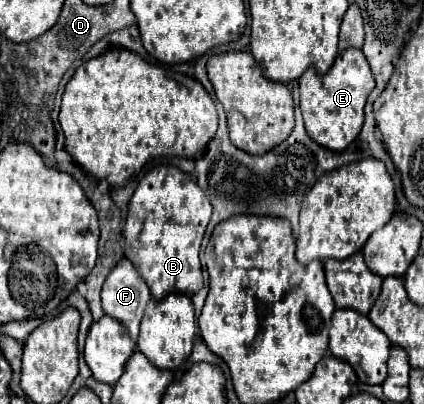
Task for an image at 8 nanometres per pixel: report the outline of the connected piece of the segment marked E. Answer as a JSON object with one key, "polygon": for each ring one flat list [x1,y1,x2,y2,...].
{"polygon":[[346,49,338,53,334,65,326,75,316,75,308,69,300,77,300,109,304,115,304,125,308,135,326,149,342,151,346,149,360,133,364,123,364,105,374,89,374,75,366,57,360,49]]}

